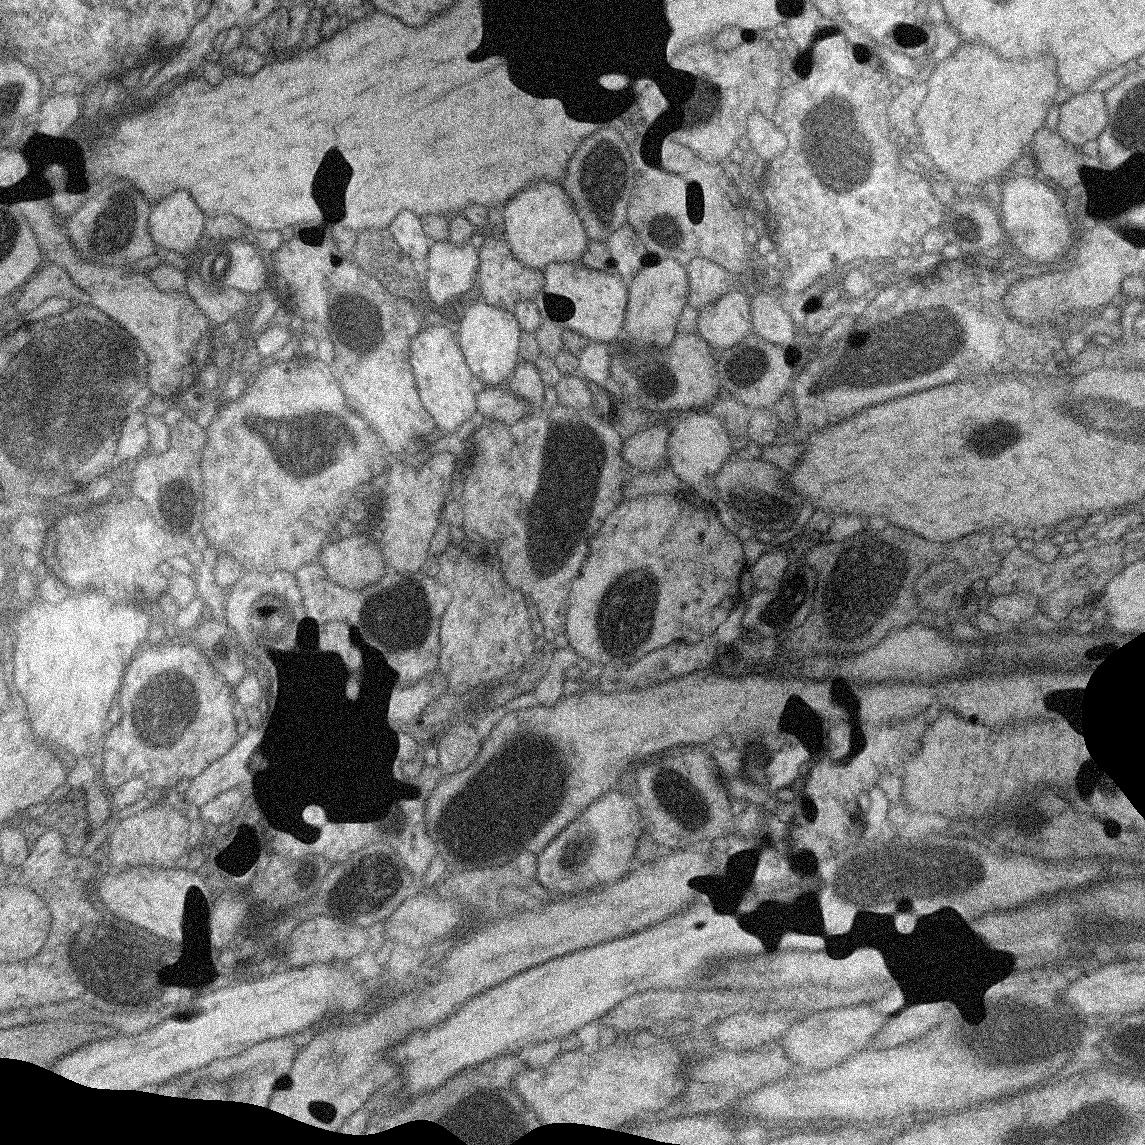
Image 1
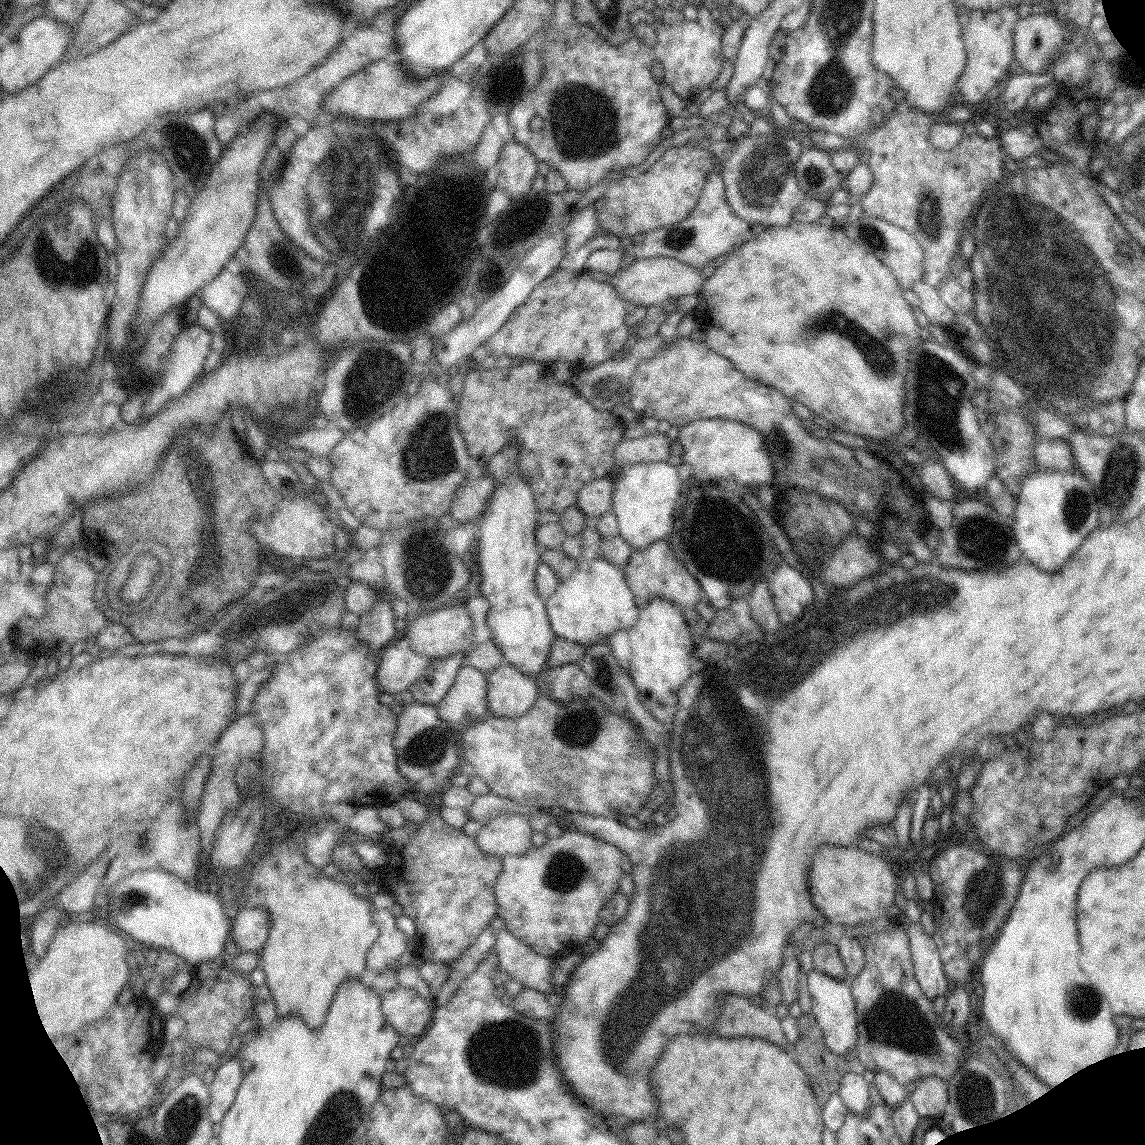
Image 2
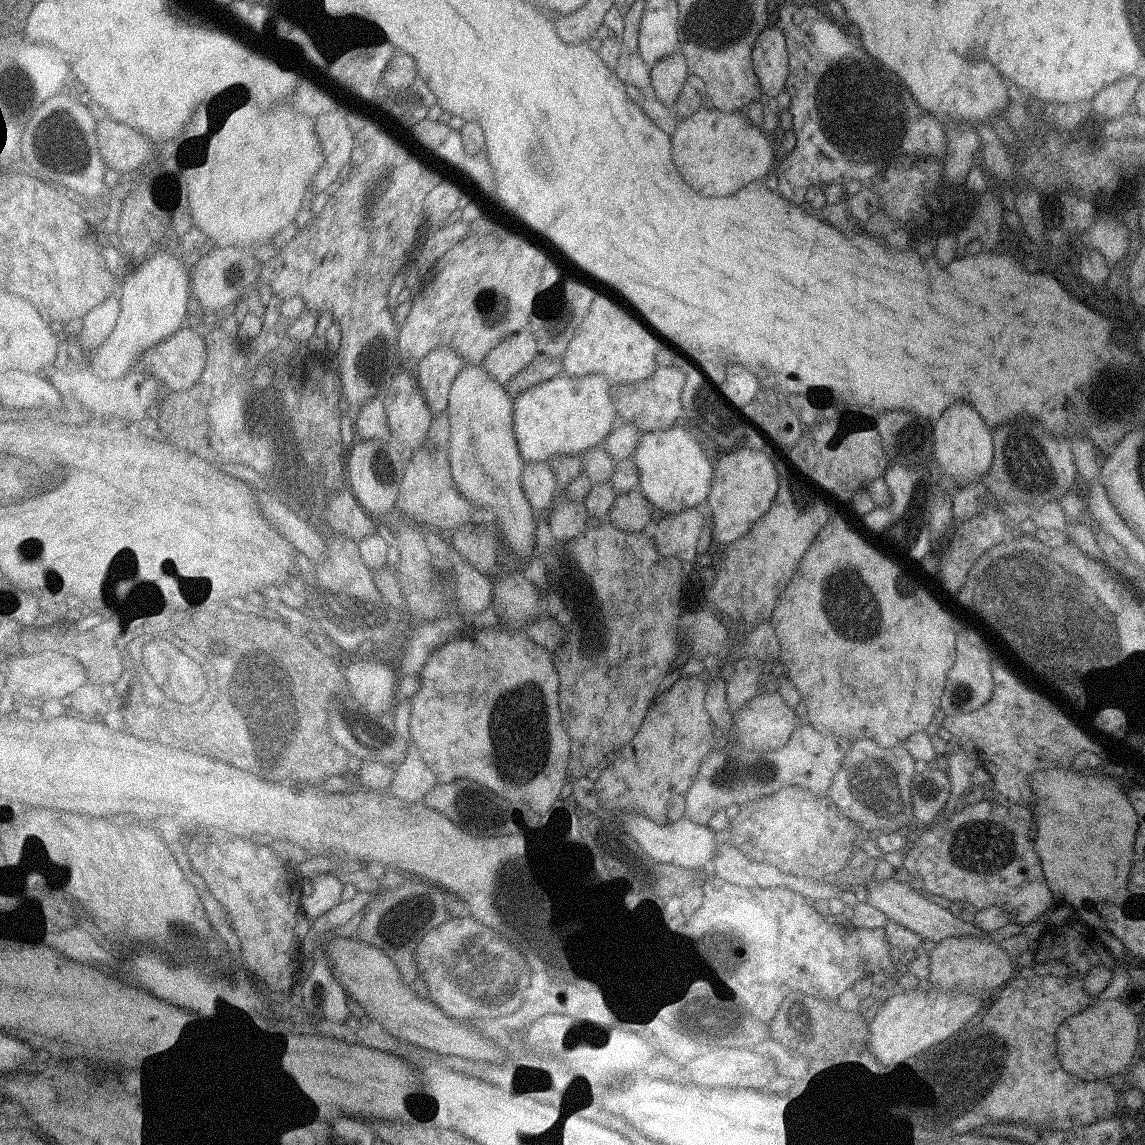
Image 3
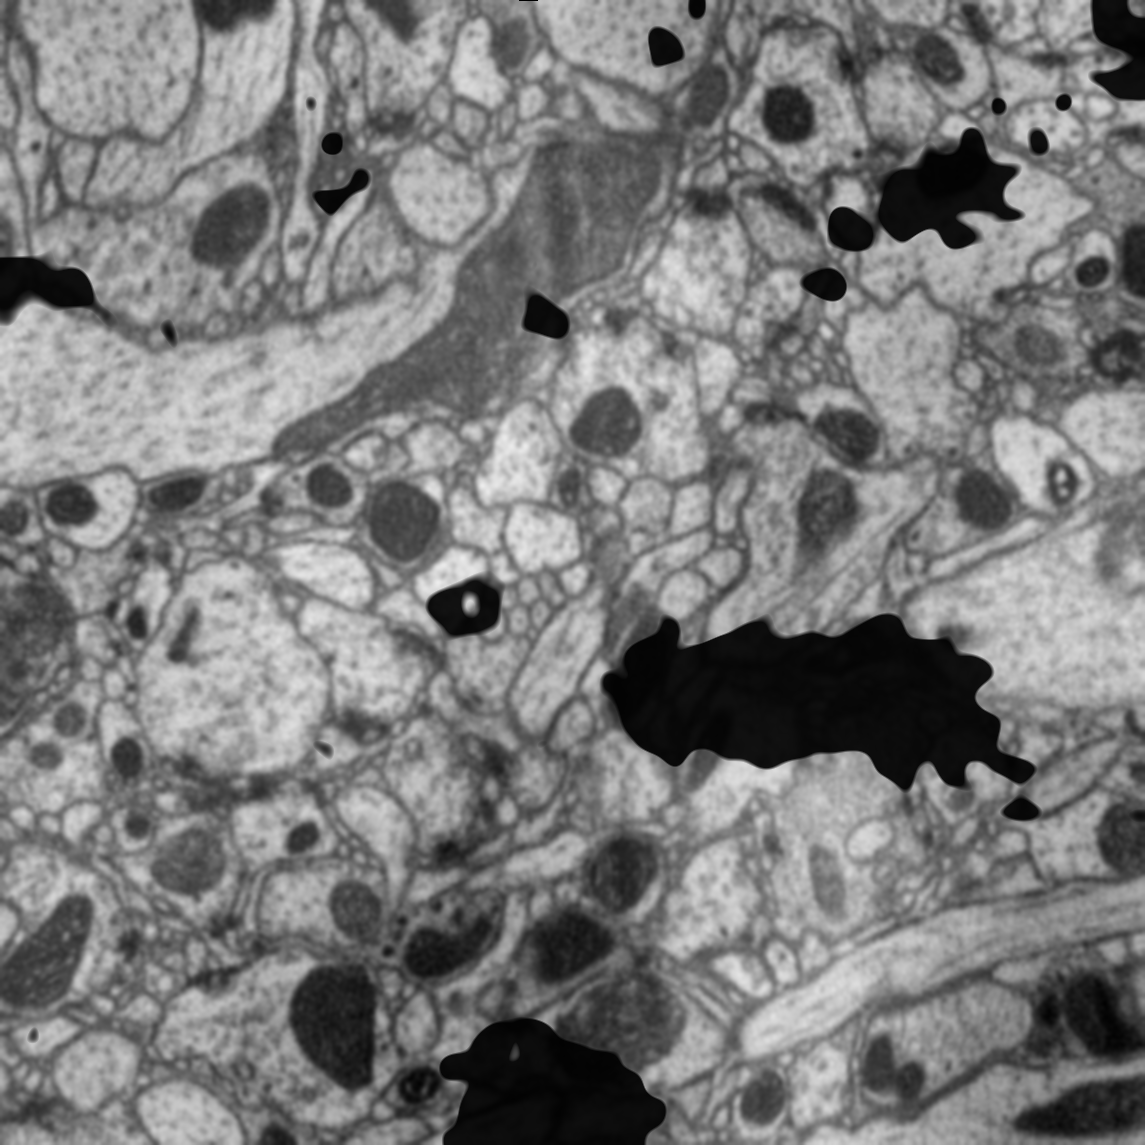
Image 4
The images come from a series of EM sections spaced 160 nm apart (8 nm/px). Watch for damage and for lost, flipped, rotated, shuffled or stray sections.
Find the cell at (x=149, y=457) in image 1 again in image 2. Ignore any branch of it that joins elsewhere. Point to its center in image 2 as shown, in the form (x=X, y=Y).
(x=896, y=249)

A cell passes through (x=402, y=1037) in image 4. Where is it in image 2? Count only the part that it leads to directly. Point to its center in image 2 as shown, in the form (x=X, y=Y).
(x=517, y=168)

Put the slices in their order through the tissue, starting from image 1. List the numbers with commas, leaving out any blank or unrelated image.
1, 3, 2, 4

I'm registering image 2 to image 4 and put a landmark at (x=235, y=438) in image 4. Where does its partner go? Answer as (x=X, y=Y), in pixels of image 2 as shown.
(x=921, y=610)

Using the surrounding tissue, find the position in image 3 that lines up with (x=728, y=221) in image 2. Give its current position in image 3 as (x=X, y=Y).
(x=828, y=778)

